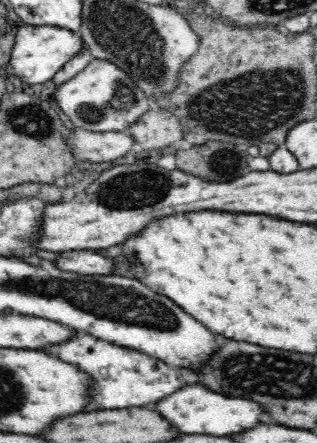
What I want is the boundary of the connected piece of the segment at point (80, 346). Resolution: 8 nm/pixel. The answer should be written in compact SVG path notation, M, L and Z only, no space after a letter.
M77 331L77 335L70 342L61 343L59 346L43 347L43 349L53 351L53 355L61 355L61 359L65 359L67 363L77 363L81 369L89 371L95 377L95 383L99 385L95 399L97 405L103 409L155 405L187 385L181 371L161 363L159 359L149 359L145 353L117 347L84 332Z

